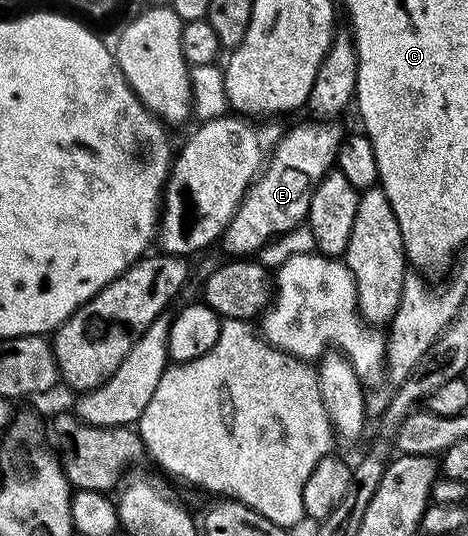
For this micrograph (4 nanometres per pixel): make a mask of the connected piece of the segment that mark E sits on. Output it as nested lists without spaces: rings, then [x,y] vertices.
[[[308,118],[305,124],[296,124],[285,131],[271,149],[259,176],[248,187],[234,218],[226,226],[222,245],[232,258],[248,258],[284,232],[303,225],[308,218],[312,190],[317,180],[333,171],[340,142],[346,135],[328,118]]]

